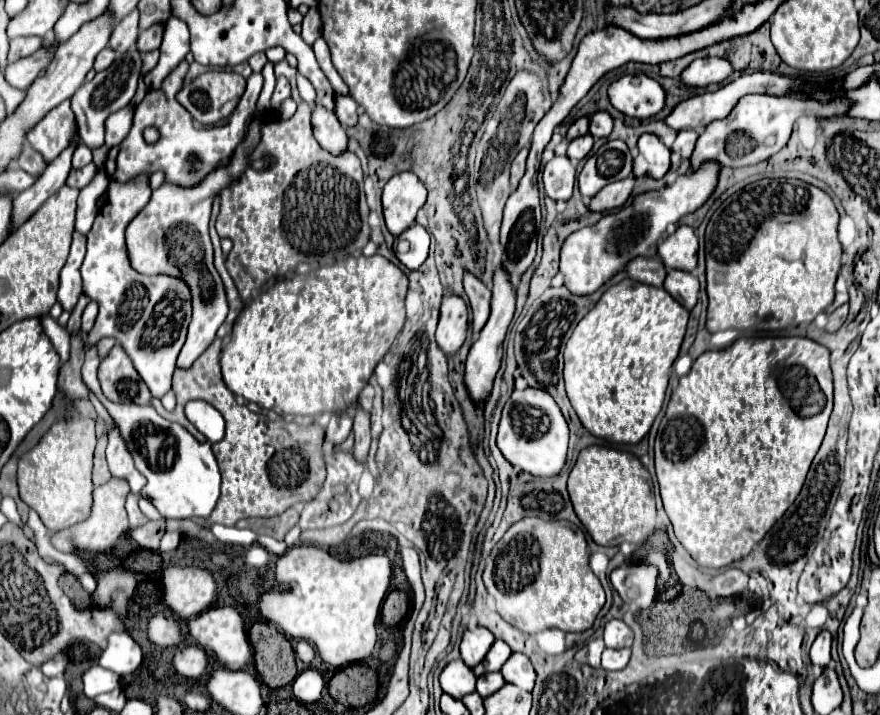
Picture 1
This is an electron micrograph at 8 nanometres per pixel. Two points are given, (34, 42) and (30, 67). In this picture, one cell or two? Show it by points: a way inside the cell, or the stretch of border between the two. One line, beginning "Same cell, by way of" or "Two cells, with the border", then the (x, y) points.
Two cells, with the border (9, 64), (14, 63), (14, 61), (18, 61), (18, 59), (29, 57), (30, 55), (36, 53), (38, 49), (41, 48)

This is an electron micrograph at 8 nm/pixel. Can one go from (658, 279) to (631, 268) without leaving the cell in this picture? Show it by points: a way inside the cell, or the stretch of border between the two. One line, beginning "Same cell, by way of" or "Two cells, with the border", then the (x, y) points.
Same cell, by way of (643, 274)

